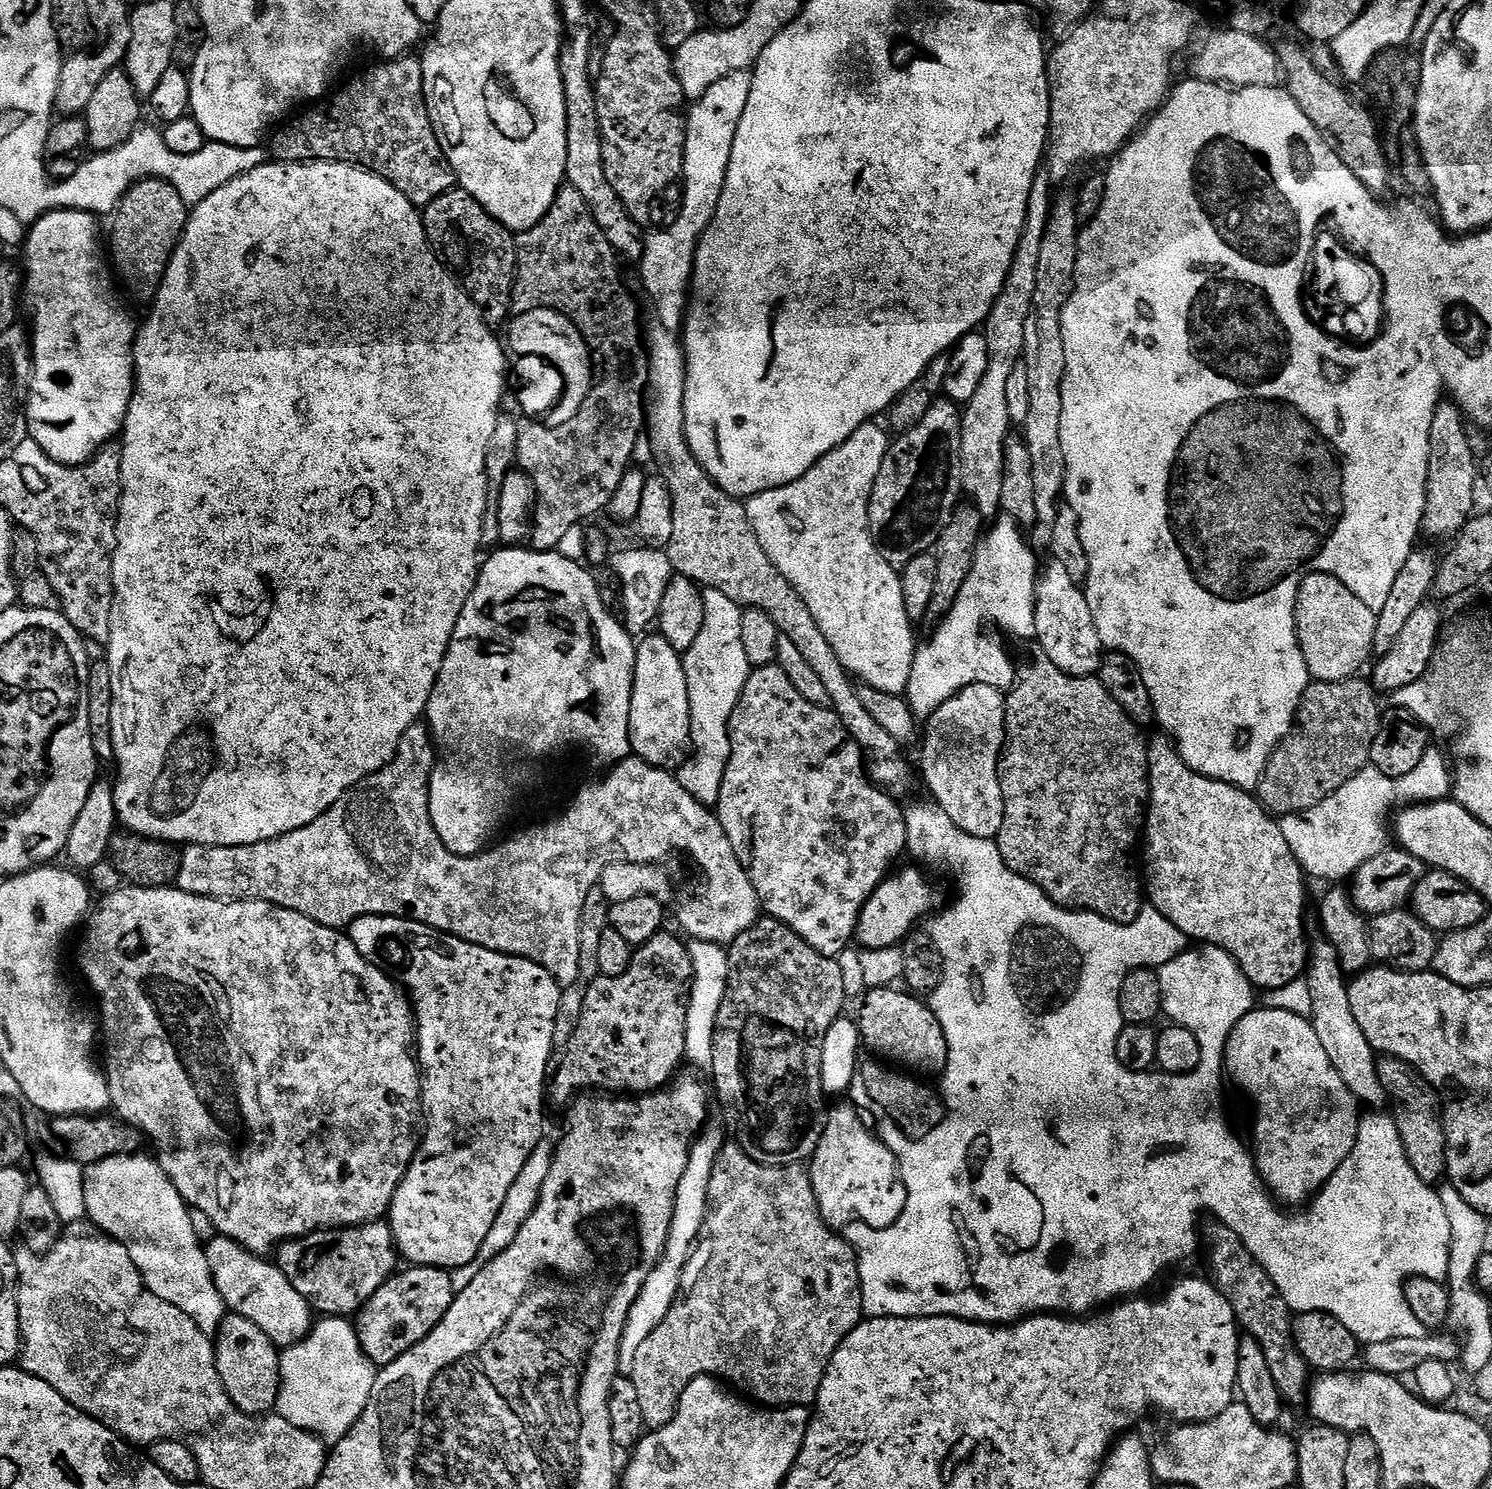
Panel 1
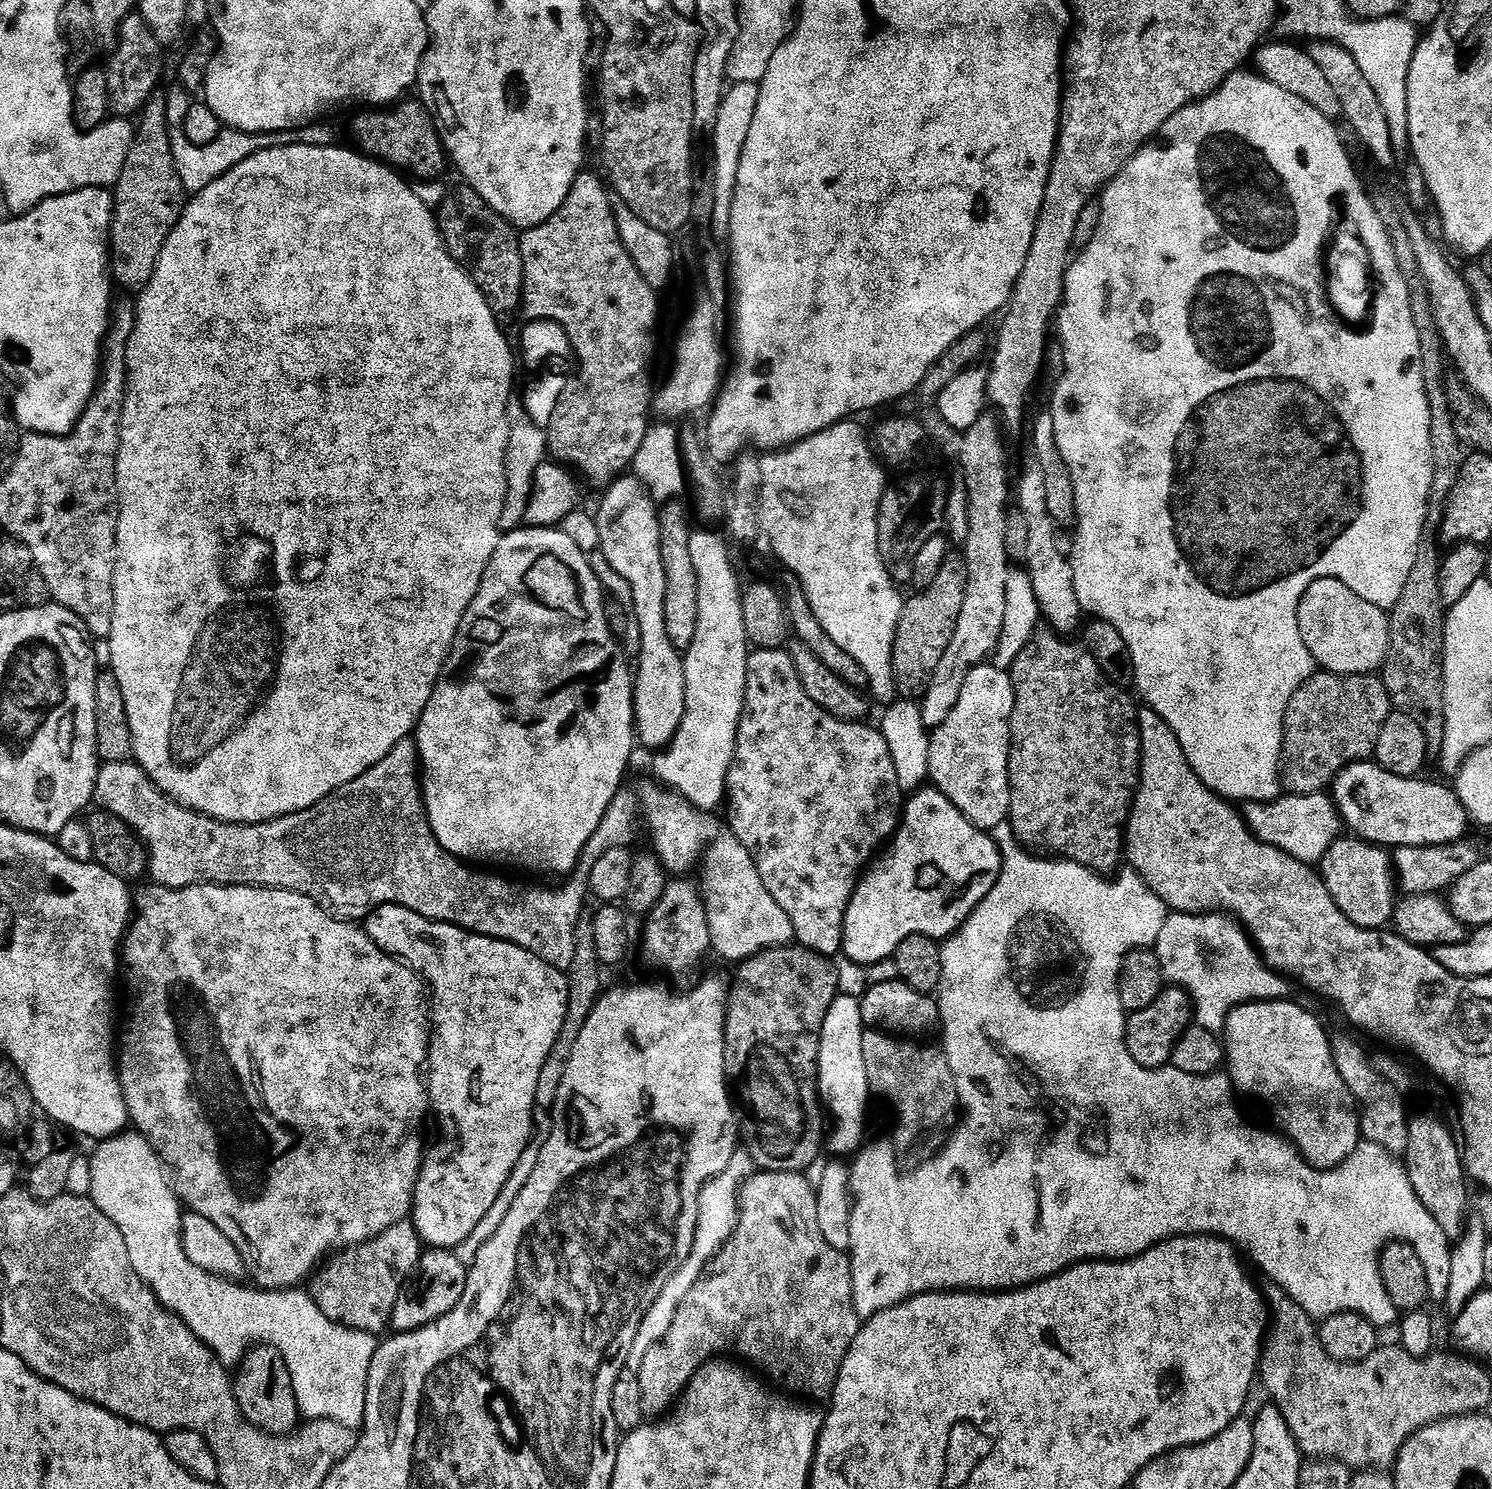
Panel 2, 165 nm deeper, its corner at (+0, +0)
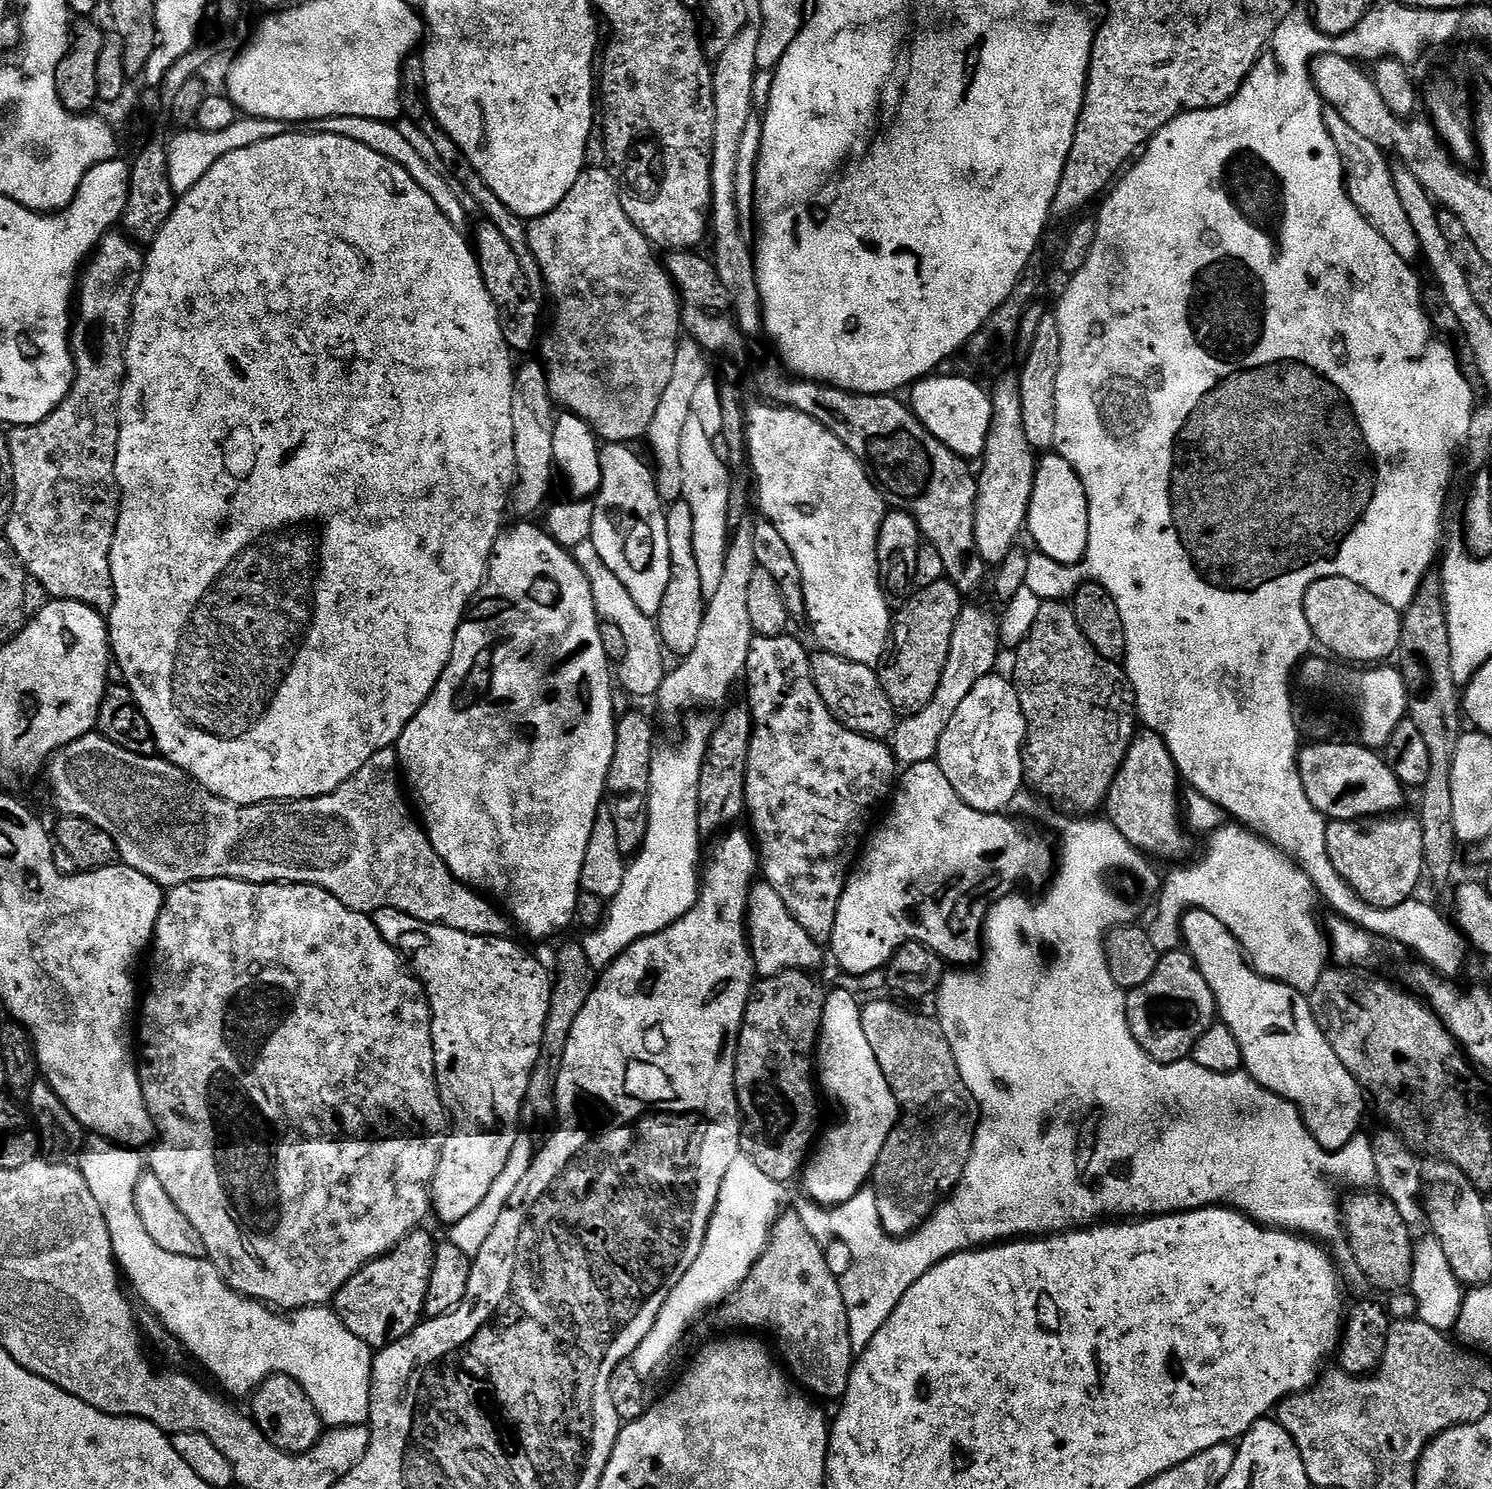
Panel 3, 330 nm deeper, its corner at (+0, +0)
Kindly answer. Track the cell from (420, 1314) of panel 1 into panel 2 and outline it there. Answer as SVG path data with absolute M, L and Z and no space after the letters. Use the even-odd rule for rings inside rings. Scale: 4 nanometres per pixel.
M429 1247L420 1257L420 1265L414 1275L398 1294L390 1325L393 1333L413 1332L441 1320L462 1298L468 1281L469 1265L462 1263L455 1251L447 1248Z

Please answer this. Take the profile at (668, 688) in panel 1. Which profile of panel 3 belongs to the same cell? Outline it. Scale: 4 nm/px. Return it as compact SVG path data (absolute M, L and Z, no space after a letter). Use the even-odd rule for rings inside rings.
M604 444L600 449L602 482L594 497L594 526L592 545L598 550L602 562L614 570L614 578L630 590L630 598L642 614L656 618L662 610L662 597L670 582L670 538L666 534L666 504L660 499L653 469L627 444Z

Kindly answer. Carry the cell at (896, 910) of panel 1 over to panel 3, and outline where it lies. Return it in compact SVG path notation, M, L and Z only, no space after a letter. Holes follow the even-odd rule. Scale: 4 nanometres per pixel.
M935 760L909 764L903 769L902 775L898 780L898 787L894 792L894 799L887 809L888 817L884 821L879 821L878 827L867 837L866 847L861 851L850 875L842 898L838 902L838 918L834 922L834 930L830 941L830 949L836 955L836 960L840 963L840 968L844 972L849 972L853 978L859 978L871 972L881 971L892 959L893 954L900 949L903 944L925 944L928 948L933 948L935 952L943 958L945 962L952 966L964 966L971 958L972 944L968 941L968 935L979 937L984 927L984 920L988 916L988 911L1000 900L1005 900L1007 896L1013 895L1016 888L1023 880L1029 880L1034 887L1043 889L1050 880L1050 869L1053 867L1054 860L1048 857L1048 848L1036 836L1031 836L1028 832L1016 828L1017 821L1008 814L997 814L994 812L979 812L974 810L956 793L954 786L942 774L939 764Z

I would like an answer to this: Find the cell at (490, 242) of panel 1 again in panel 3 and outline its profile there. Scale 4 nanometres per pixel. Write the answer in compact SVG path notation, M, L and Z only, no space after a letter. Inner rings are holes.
M487 222L481 225L476 232L476 240L474 236L474 251L482 270L482 278L486 282L486 290L490 290L490 298L494 298L496 303L502 334L513 353L528 352L540 336L540 304L536 301L539 300L537 293L530 290L526 274L522 274L522 262L518 262L518 254L514 254L510 242L506 242L502 230Z

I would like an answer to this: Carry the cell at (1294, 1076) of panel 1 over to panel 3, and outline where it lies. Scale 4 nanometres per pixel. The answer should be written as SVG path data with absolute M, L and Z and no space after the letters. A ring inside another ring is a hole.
M1199 910L1185 911L1182 940L1187 951L1191 952L1202 978L1206 978L1206 986L1210 986L1214 994L1219 1019L1228 1027L1230 1034L1238 1038L1238 1046L1242 1050L1244 1068L1248 1075L1262 1087L1275 1092L1297 1108L1304 1125L1308 1127L1308 1132L1318 1142L1318 1146L1327 1152L1337 1152L1345 1148L1361 1131L1366 1093L1361 1084L1352 1078L1350 1070L1342 1066L1338 1054L1334 1054L1330 1042L1324 1037L1324 1031L1314 1018L1309 997L1288 984L1268 980L1255 972L1234 934L1230 934L1226 926L1222 926L1222 922L1214 918L1214 914Z

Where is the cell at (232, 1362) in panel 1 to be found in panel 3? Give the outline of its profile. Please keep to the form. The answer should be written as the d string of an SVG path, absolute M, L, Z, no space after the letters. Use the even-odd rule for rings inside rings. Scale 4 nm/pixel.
M279 1372L268 1376L261 1382L260 1387L250 1397L252 1409L250 1415L262 1434L278 1450L283 1452L305 1452L320 1441L322 1435L322 1421L318 1410L314 1410L314 1402L306 1394L306 1390L294 1378Z

